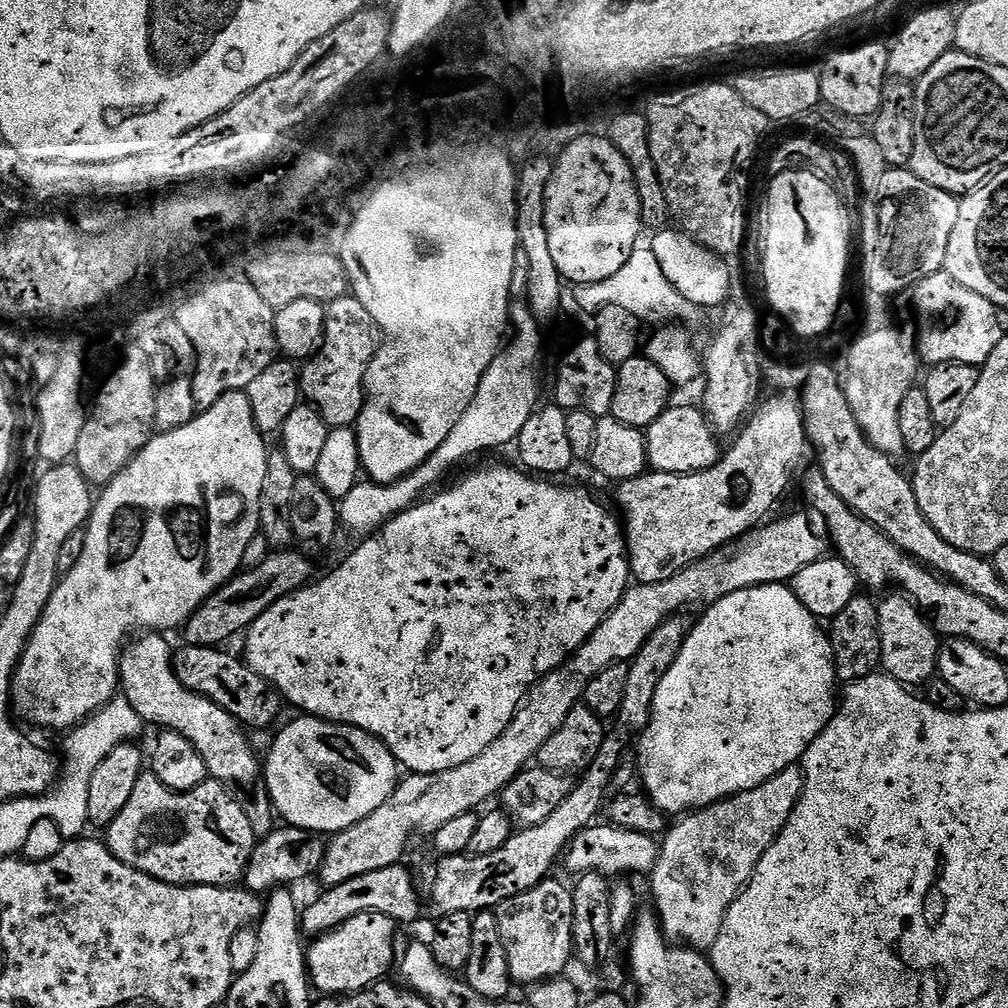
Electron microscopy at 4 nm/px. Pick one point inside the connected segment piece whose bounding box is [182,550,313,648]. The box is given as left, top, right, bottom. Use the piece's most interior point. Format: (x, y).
(234, 607)

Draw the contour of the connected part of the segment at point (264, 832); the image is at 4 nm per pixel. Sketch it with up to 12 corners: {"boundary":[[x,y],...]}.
{"boundary":[[144,634],[119,691],[145,725],[176,732],[242,806],[274,827],[262,760],[218,702],[182,686],[174,648]]}

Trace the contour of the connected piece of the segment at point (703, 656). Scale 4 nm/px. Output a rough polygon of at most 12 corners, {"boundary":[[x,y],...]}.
{"boundary":[[783,584],[711,605],[640,740],[688,814],[799,765],[838,707]]}

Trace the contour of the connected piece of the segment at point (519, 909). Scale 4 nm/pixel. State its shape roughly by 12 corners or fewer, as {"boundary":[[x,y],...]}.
{"boundary":[[555,878],[495,908],[517,985],[573,963],[572,889]]}

